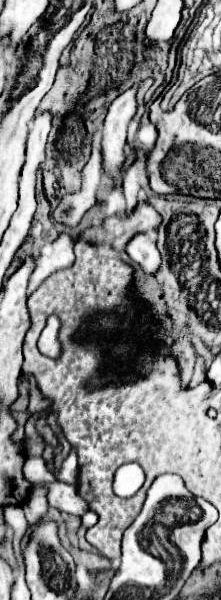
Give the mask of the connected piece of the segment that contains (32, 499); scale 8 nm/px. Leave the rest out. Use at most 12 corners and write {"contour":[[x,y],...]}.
{"contour":[[36,488],[22,505],[29,524],[47,515],[47,491]]}

